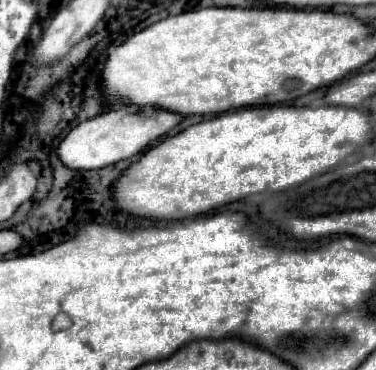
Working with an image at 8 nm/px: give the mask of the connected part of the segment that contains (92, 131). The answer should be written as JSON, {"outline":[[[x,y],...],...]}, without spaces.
{"outline":[[[121,105],[119,109],[111,109],[107,113],[101,113],[89,121],[79,123],[69,131],[69,135],[63,139],[63,143],[57,149],[59,159],[69,169],[101,169],[107,165],[113,165],[121,159],[129,159],[137,153],[141,153],[145,147],[149,147],[159,137],[167,135],[171,129],[175,129],[185,117],[179,113],[171,113],[161,107],[137,107],[137,105]]]}

